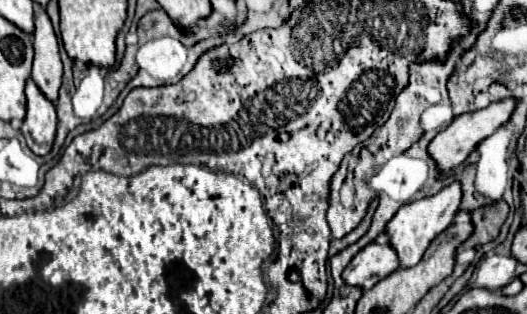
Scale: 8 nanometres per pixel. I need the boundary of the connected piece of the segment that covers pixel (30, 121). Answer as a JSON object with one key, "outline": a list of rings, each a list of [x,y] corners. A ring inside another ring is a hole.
{"outline":[[[33,80],[27,82],[27,118],[21,124],[21,134],[33,154],[45,156],[51,152],[57,132],[55,106],[43,98]]]}

